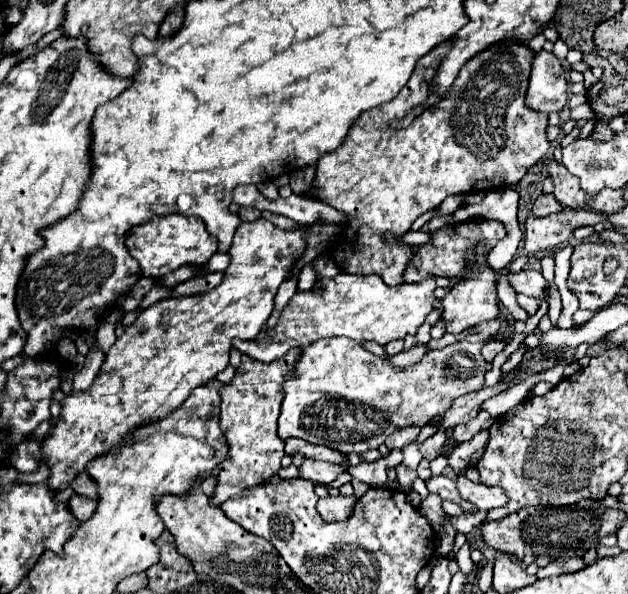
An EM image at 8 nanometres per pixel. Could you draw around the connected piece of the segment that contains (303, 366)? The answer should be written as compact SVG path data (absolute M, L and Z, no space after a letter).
M341 336L317 340L315 344L303 348L301 360L297 362L295 378L283 384L283 404L279 416L279 436L285 440L289 436L303 438L311 444L323 444L341 454L365 454L367 450L379 448L385 438L401 426L425 426L435 414L441 414L453 398L471 394L483 388L487 362L481 356L483 344L455 342L441 350L429 350L415 366L397 368L371 352L367 352L359 342Z

